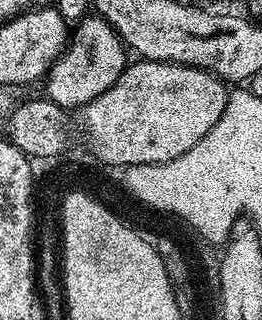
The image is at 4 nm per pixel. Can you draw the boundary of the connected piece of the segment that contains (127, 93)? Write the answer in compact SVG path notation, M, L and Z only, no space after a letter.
M141 58L135 61L122 71L111 88L100 94L100 98L80 109L82 128L90 139L89 151L97 157L115 161L119 166L172 162L172 158L180 158L180 154L192 150L192 146L196 146L196 142L200 142L200 138L204 138L204 134L208 134L208 130L220 122L228 95L227 81L202 68Z

